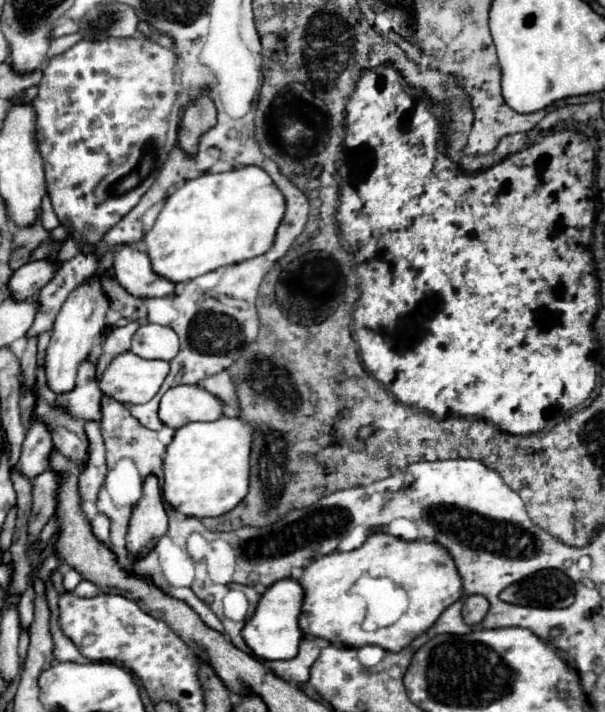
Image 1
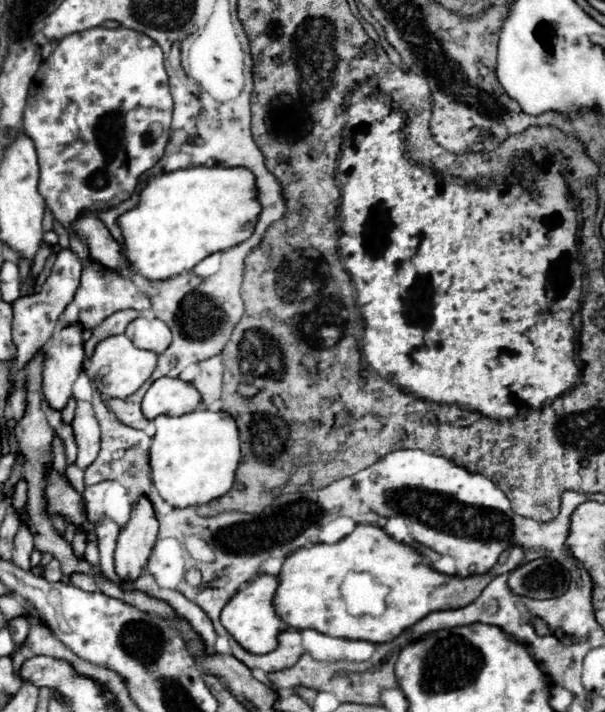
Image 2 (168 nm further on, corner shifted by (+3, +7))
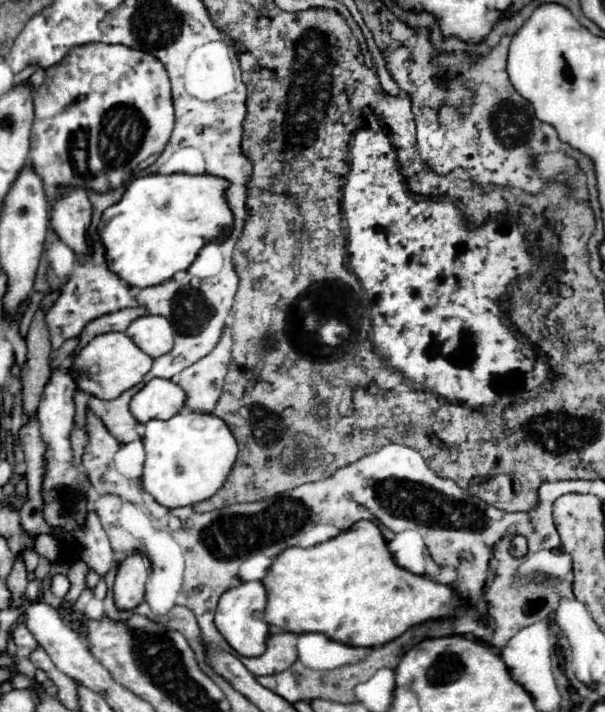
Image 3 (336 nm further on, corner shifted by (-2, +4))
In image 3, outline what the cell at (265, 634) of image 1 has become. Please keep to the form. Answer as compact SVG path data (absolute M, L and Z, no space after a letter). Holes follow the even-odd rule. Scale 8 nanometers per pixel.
M248 581L230 591L226 591L216 609L216 627L224 635L224 639L244 657L258 657L266 651L266 641L270 637L270 625L262 619L262 611L266 609L266 589L262 581Z

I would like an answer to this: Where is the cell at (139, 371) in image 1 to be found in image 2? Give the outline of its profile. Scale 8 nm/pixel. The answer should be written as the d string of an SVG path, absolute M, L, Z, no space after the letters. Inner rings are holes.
M117 334L117 336L109 336L109 338L101 340L95 346L95 352L89 358L85 372L95 382L97 390L101 392L103 398L107 398L107 396L109 398L127 398L153 374L155 364L157 364L157 354L135 348L133 342L125 334Z

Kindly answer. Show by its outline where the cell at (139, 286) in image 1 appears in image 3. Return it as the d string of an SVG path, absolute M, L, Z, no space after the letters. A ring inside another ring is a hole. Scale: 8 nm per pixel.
M80 189L60 191L58 201L52 207L52 227L62 243L66 243L78 255L90 255L94 251L88 237L92 221L92 205L88 193Z

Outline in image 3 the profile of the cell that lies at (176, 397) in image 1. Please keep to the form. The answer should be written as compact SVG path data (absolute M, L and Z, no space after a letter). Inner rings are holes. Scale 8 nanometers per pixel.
M152 379L132 399L130 411L140 423L170 419L186 405L184 389L170 379Z

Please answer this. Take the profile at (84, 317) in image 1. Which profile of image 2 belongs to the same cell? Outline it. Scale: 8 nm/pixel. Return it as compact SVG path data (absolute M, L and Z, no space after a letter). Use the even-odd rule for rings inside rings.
M79 324L59 328L55 342L45 350L43 394L53 410L63 410L71 398L71 386L83 370L83 328Z

